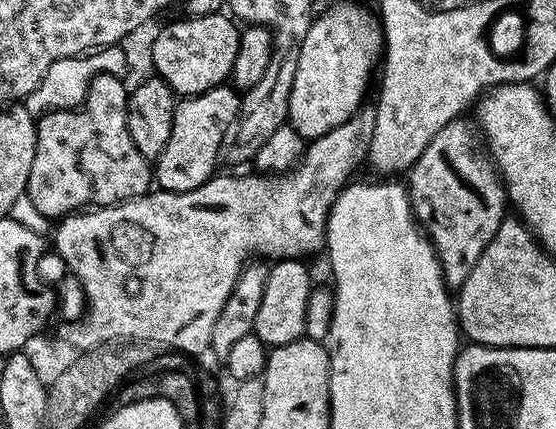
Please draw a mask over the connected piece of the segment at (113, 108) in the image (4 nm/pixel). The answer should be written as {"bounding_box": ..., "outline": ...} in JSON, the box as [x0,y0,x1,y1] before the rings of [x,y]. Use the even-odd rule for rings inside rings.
{"bounding_box":[26,73,152,219],"outline":[[[97,73],[86,92],[86,98],[77,109],[52,109],[37,118],[36,160],[32,163],[32,175],[28,175],[26,192],[36,203],[36,211],[51,219],[61,219],[87,207],[121,205],[135,197],[145,197],[152,189],[152,165],[132,143],[128,131],[126,103],[128,85],[121,76],[112,73]]]}

